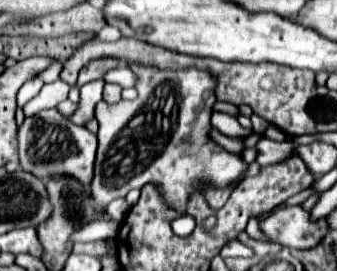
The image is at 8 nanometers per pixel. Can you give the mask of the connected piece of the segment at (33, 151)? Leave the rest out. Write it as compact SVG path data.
M43 110L19 126L19 160L23 170L49 180L55 176L67 176L81 184L89 184L93 176L93 162L97 150L97 136L91 134L85 126L73 124L59 110Z

